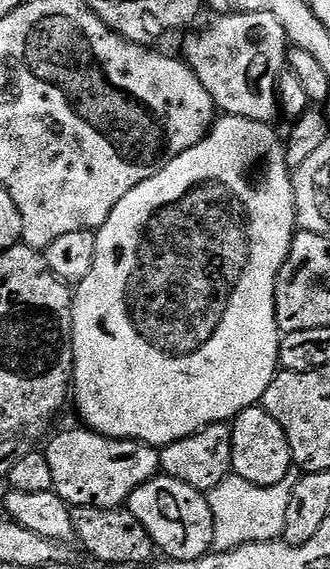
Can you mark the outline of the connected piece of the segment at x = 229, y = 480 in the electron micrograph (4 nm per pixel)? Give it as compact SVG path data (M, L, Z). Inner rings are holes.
M293 466L283 481L274 482L267 486L256 486L242 477L229 475L211 492L211 505L213 507L213 545L217 550L234 550L243 544L252 542L272 542L281 538L283 524L287 520L288 501L295 490L296 484L302 476L302 470Z

